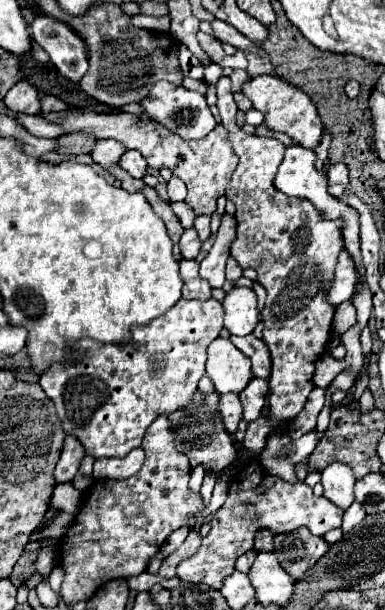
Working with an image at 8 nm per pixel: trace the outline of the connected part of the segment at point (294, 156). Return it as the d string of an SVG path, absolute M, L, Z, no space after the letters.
M293 144L285 150L285 156L277 168L277 174L273 178L273 184L279 192L287 194L287 196L299 196L299 198L307 198L313 202L315 208L319 208L319 212L323 216L329 216L329 218L341 218L345 222L345 228L343 228L343 240L345 240L345 250L353 256L355 264L357 264L357 270L361 274L359 278L359 284L363 282L363 264L361 264L361 250L359 250L359 228L357 228L357 212L353 212L353 208L349 208L347 204L343 204L341 200L333 198L329 192L327 192L327 176L323 170L317 170L315 168L315 154L313 150L307 150L299 144Z

